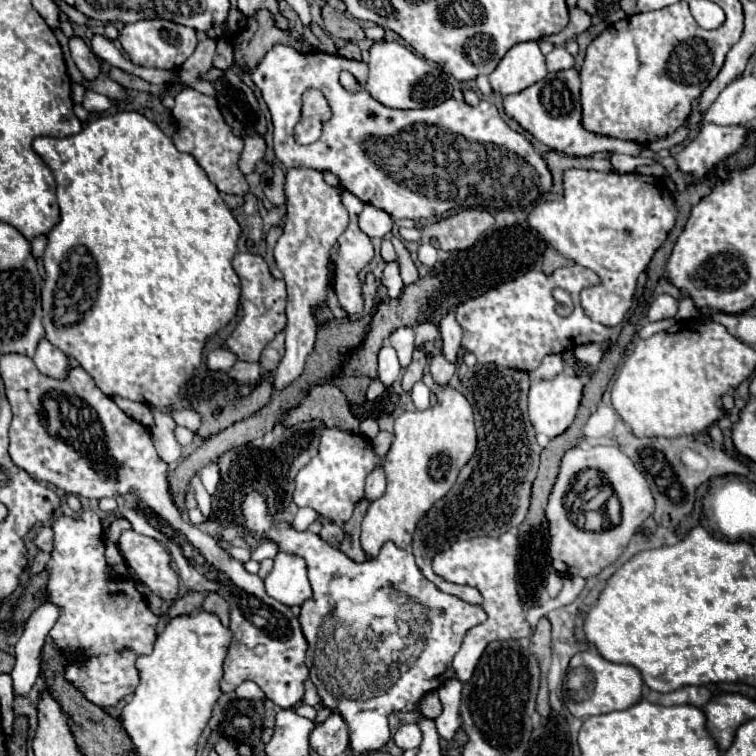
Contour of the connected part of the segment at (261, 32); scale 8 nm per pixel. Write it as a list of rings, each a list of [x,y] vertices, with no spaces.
[[[263,9],[263,11],[259,11],[255,17],[251,17],[247,21],[247,29],[242,32],[234,52],[241,56],[245,73],[251,73],[253,67],[257,67],[257,63],[261,63],[265,53],[277,43],[291,45],[301,53],[311,51],[311,45],[299,43],[287,31],[277,29],[273,19],[271,19],[271,13]]]

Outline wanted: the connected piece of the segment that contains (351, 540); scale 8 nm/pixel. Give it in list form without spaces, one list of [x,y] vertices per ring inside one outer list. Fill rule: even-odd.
[[[361,499],[353,511],[353,517],[345,523],[345,539],[341,541],[341,551],[347,553],[353,561],[361,563],[367,559],[365,551],[361,549],[361,543],[359,543],[359,527],[361,527],[361,519],[363,515],[367,513],[371,501],[369,499]]]

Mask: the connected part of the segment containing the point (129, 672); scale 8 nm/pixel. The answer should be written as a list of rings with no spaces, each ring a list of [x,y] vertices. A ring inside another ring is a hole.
[[[83,509],[77,517],[57,515],[51,527],[55,535],[53,535],[51,559],[45,565],[45,571],[49,573],[47,601],[57,605],[61,609],[61,615],[57,623],[53,625],[53,629],[49,631],[49,637],[53,639],[55,649],[67,657],[65,679],[69,679],[69,683],[73,683],[73,687],[77,687],[85,695],[85,699],[89,699],[97,707],[117,705],[121,699],[135,693],[137,689],[139,675],[137,675],[135,661],[137,657],[153,651],[153,639],[157,637],[155,627],[159,617],[151,613],[145,595],[137,591],[137,585],[133,579],[111,577],[105,563],[103,527],[95,511]],[[75,653],[81,653],[81,659],[77,659]]]

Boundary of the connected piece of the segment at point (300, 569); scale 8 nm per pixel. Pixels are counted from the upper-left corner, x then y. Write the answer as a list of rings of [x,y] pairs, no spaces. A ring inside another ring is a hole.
[[[277,553],[275,567],[265,579],[265,589],[269,597],[287,607],[303,605],[313,595],[305,561],[289,553]]]

